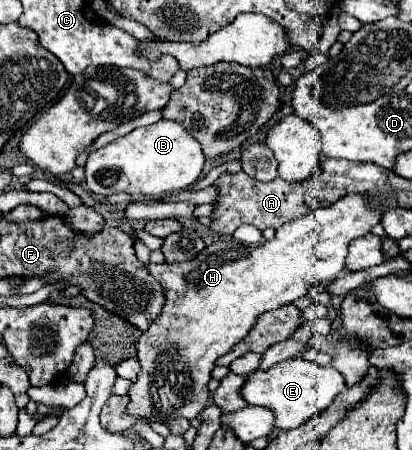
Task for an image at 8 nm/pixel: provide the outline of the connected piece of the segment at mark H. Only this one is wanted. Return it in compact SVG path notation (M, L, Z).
M349 193L329 207L315 209L303 215L301 219L285 223L283 227L277 229L271 241L265 241L259 247L247 247L237 241L217 241L207 245L199 257L185 261L181 265L151 263L147 259L145 265L149 273L161 283L165 291L165 305L159 317L149 325L149 329L141 335L137 343L141 373L129 389L131 401L127 405L127 413L163 423L175 417L185 417L185 419L197 417L209 405L207 383L211 379L215 361L223 353L227 353L243 337L243 333L251 329L251 325L261 313L293 303L321 281L337 279L345 269L349 243L357 237L371 233L373 227L381 225L381 219L387 213L391 201L393 197L373 195L373 193L365 193L365 195Z

